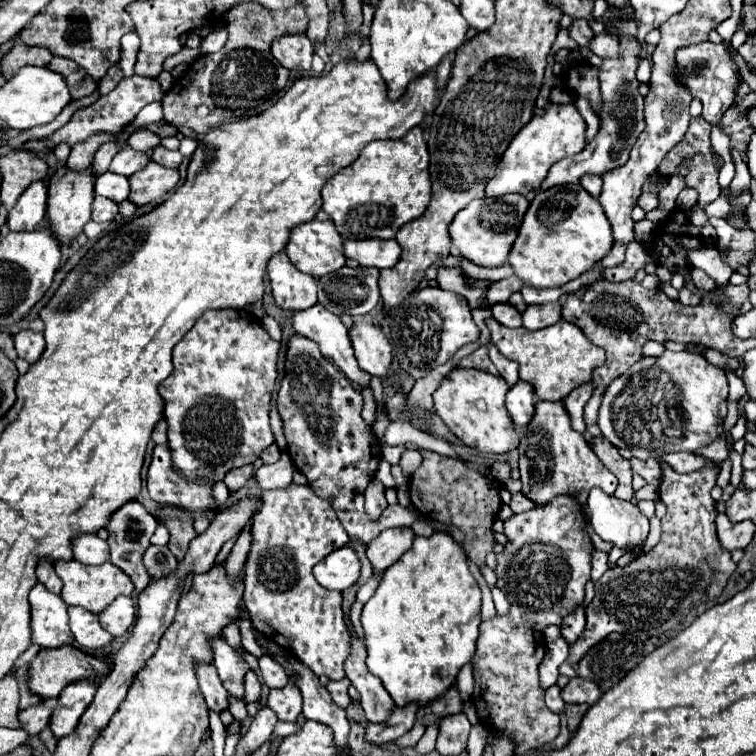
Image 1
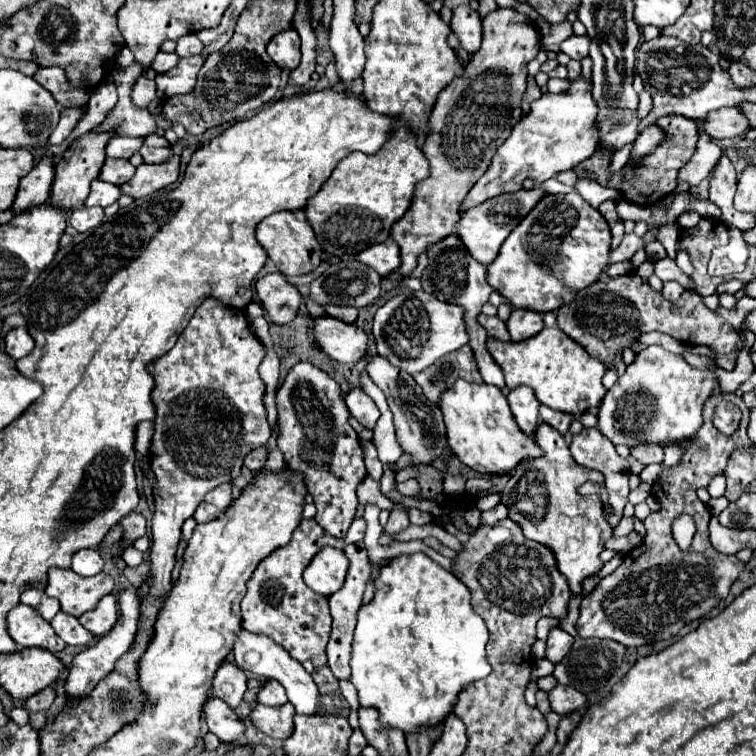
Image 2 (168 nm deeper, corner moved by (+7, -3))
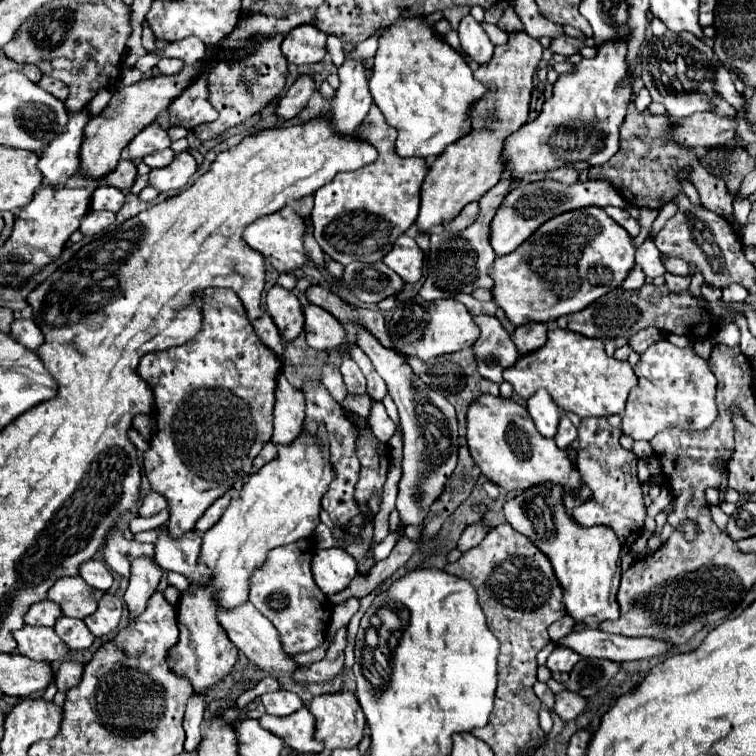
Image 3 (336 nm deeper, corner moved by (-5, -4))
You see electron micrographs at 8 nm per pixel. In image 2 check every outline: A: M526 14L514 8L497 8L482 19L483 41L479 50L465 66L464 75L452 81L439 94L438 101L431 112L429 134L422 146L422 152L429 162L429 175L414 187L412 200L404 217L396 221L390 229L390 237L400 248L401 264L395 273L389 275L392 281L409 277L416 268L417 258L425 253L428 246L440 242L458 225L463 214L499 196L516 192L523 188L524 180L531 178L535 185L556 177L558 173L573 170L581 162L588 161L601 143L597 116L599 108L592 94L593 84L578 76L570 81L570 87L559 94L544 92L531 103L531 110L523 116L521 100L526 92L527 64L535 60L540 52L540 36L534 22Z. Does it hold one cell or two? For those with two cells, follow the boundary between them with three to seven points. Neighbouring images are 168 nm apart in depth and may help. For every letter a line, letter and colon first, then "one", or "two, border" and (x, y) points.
A: two, border (523, 116), (511, 128), (483, 173), (461, 200), (458, 211), (461, 216)

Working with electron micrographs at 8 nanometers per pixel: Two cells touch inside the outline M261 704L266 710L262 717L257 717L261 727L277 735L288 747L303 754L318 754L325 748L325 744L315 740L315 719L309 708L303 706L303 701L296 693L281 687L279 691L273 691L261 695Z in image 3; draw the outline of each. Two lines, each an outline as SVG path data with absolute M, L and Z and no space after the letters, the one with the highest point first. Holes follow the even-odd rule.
M281 687L279 691L261 695L260 700L266 713L281 718L295 714L295 712L299 711L303 706L303 701L300 700L299 695L283 687Z
M305 706L283 718L264 713L257 720L261 727L277 735L288 747L301 754L318 754L325 748L325 744L315 740L315 719Z

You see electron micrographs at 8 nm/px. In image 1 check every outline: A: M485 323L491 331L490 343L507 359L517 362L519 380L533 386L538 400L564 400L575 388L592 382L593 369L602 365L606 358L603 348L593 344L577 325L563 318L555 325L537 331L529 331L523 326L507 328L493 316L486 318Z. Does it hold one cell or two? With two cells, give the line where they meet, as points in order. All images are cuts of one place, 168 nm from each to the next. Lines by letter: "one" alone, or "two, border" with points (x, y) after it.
A: one

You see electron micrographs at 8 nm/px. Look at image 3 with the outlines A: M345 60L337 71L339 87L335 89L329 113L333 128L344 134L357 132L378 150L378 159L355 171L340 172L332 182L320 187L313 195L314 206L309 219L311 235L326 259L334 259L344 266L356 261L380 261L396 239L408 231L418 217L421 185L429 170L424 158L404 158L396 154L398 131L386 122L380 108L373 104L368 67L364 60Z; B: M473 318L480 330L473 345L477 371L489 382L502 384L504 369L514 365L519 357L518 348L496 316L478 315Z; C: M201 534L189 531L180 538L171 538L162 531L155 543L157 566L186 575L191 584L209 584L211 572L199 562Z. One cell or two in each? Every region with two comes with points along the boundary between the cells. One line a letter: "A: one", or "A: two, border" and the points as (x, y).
A: two, border (373, 104), (368, 109), (367, 115), (357, 131)
B: one
C: one

